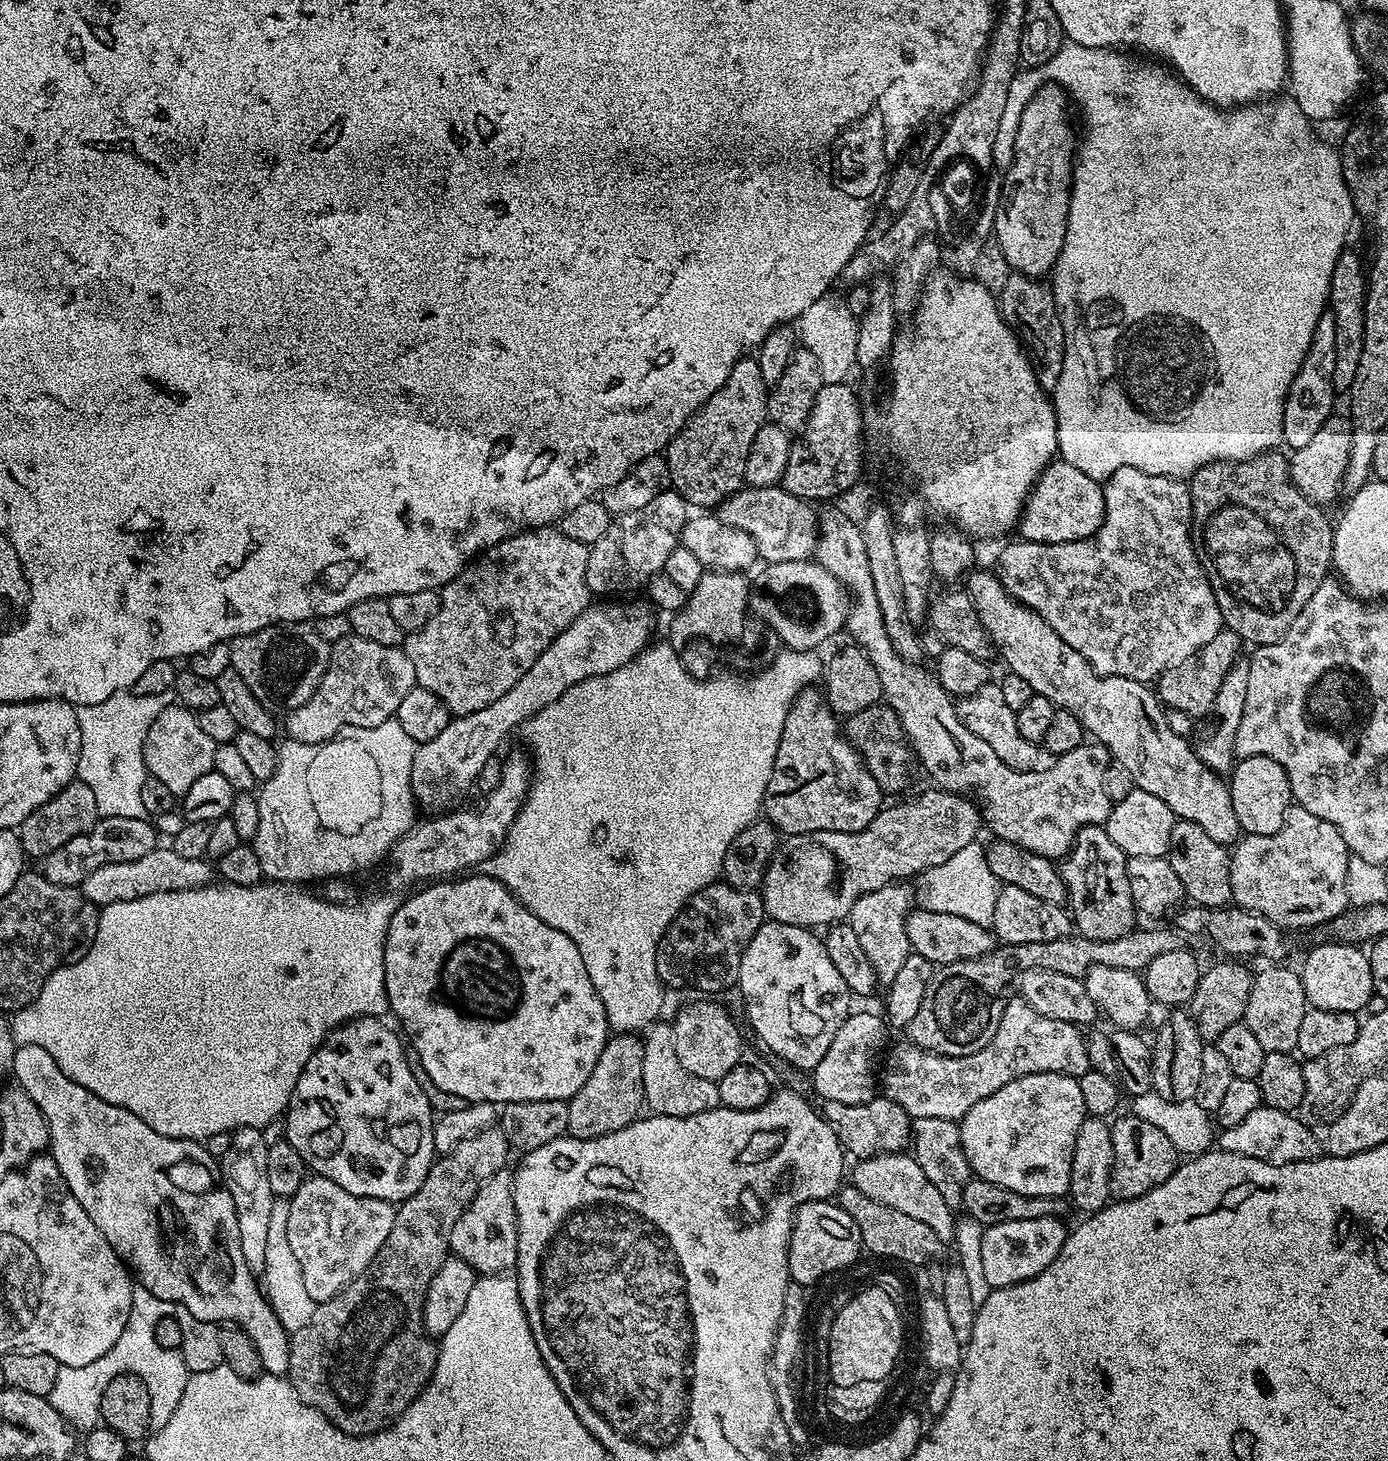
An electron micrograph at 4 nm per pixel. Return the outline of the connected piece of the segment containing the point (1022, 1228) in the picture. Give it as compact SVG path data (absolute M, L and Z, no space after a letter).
M1057 1215L987 1225L982 1238L981 1257L990 1286L1004 1288L1037 1276L1050 1262L1056 1260L1067 1233L1067 1226Z

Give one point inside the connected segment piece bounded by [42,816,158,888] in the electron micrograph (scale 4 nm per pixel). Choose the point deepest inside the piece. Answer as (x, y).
(112, 839)

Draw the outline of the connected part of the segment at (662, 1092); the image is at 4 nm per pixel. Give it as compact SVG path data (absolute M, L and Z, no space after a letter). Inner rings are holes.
M660 1023L649 1024L643 1037L644 1061L641 1080L644 1083L643 1103L647 1111L657 1116L693 1116L708 1111L714 1104L713 1085L690 1074L690 1070L686 1070L686 1066L678 1062L678 1054L674 1054L671 1023Z

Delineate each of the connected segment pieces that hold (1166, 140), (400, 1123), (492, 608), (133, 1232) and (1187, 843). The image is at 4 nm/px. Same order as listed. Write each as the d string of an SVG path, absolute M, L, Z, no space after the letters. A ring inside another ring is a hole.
M1068 42L1047 62L1028 70L1032 72L1021 71L1010 82L1006 108L993 146L993 158L997 165L1007 166L1012 163L1022 110L1045 82L1067 90L1071 99L1080 103L1085 132L1082 132L1078 144L1078 163L1072 170L1064 245L1050 280L1052 295L1056 297L1056 308L1064 327L1064 361L1062 374L1054 390L1054 407L1059 459L1078 466L1078 470L1097 482L1107 481L1109 476L1123 468L1137 468L1147 476L1188 478L1200 468L1221 462L1247 462L1274 449L1272 447L1280 439L1285 439L1285 400L1292 380L1301 371L1304 357L1308 355L1318 320L1326 312L1334 266L1346 251L1344 243L1352 228L1352 218L1356 216L1352 192L1344 180L1341 153L1337 149L1335 152L1326 141L1316 137L1312 129L1315 128L1313 121L1300 112L1293 99L1276 100L1273 104L1253 102L1225 110L1202 99L1163 63L1148 58L1135 60L1132 56L1135 55L1120 50L1087 48Z
M362 1016L354 1020L349 1020L348 1023L340 1025L338 1028L333 1028L331 1032L325 1036L324 1041L321 1042L319 1048L316 1049L315 1052L312 1053L312 1056L306 1062L306 1066L304 1067L304 1072L298 1078L298 1082L294 1086L294 1090L292 1091L292 1099L288 1101L288 1106L286 1109L286 1121L288 1120L288 1132L286 1132L286 1138L290 1142L290 1146L294 1146L294 1150L298 1150L298 1154L300 1157L304 1159L305 1165L315 1175L324 1176L327 1180L334 1181L338 1186L342 1186L343 1188L348 1188L350 1190L350 1194L354 1194L355 1196L379 1196L381 1198L392 1198L392 1195L395 1194L396 1188L400 1188L404 1184L404 1156L408 1156L412 1152L412 1148L415 1148L416 1151L420 1152L430 1140L430 1130L427 1125L420 1127L420 1116L424 1116L428 1112L428 1104L424 1100L420 1100L420 1088L416 1084L412 1084L412 1072L408 1068L404 1068L404 1061L407 1060L409 1053L406 1051L404 1053L404 1048L400 1044L396 1044L396 1036L391 1032L388 1028L383 1028L385 1021L383 1019L376 1019L371 1016Z
M545 526L518 532L515 536L508 536L492 548L481 552L479 557L473 559L449 584L439 589L440 605L434 618L430 618L430 622L426 622L426 626L421 632L410 632L405 635L402 647L406 658L410 658L410 666L414 666L417 685L438 694L438 698L442 698L442 702L446 702L449 713L456 716L465 716L474 710L486 710L486 706L503 700L515 688L516 683L534 666L534 662L546 650L546 646L550 646L550 642L554 642L554 638L558 638L558 634L562 634L562 630L566 630L566 626L570 626L570 622L574 622L574 618L578 618L578 614L582 614L584 609L589 607L590 593L586 582L588 549L589 545L574 542L574 538L561 532L559 527Z
M19 1045L12 1054L11 1075L16 1076L15 1083L27 1090L30 1098L34 1098L34 1102L42 1110L44 1117L48 1119L50 1155L52 1161L58 1166L70 1194L74 1194L74 1198L78 1198L82 1210L86 1210L86 1214L90 1214L90 1222L94 1222L94 1226L99 1228L100 1233L106 1238L106 1242L110 1242L110 1246L120 1255L120 1259L124 1261L125 1265L130 1266L139 1287L150 1290L150 1294L154 1294L160 1300L167 1300L173 1305L184 1304L180 1305L183 1311L194 1314L194 1318L202 1318L217 1326L235 1326L244 1331L257 1347L263 1371L269 1376L284 1376L290 1366L290 1350L292 1349L290 1334L284 1329L282 1322L278 1322L267 1295L262 1291L250 1266L246 1264L246 1258L242 1256L242 1242L238 1234L238 1218L236 1217L234 1198L230 1198L230 1194L225 1188L218 1186L213 1165L212 1168L208 1165L208 1156L204 1153L205 1145L194 1140L175 1140L169 1136L158 1134L158 1130L146 1126L146 1122L142 1122L142 1118L138 1118L138 1114L130 1114L130 1110L126 1110L122 1106L114 1106L110 1102L98 1098L90 1090L78 1086L78 1082L74 1082L66 1074L62 1074L58 1062L54 1062L54 1058L50 1058L50 1054L46 1054L46 1050L42 1050L42 1046Z
M1177 819L1176 825L1170 830L1170 846L1166 853L1170 866L1181 878L1187 899L1193 905L1209 910L1223 908L1232 900L1230 866L1228 865L1230 852L1212 836L1215 835L1207 828L1189 820Z

